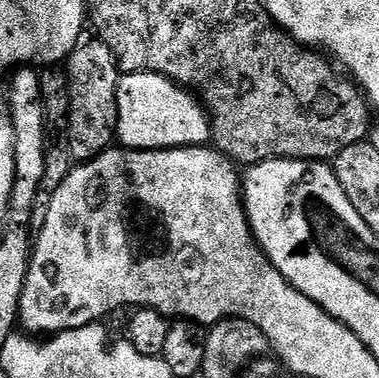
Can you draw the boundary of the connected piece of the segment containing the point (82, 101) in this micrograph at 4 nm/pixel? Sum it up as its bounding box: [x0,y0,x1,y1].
[66,33,121,161]

